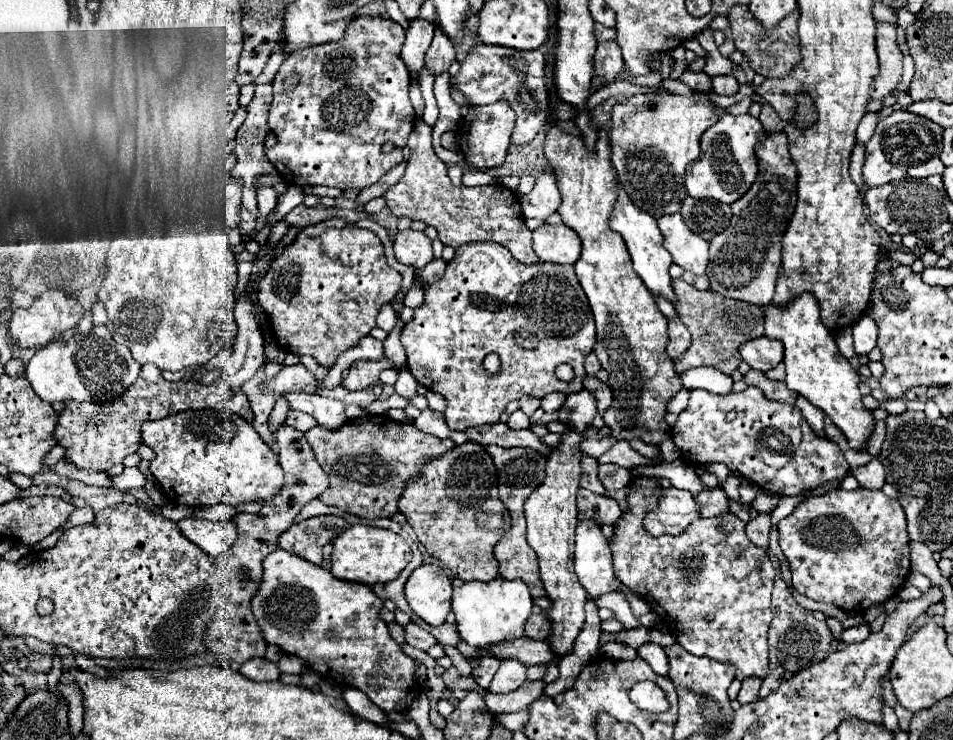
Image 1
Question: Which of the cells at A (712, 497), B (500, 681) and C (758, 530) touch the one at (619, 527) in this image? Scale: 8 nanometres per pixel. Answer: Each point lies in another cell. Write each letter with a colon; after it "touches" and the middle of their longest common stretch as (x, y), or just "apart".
A: touches (715, 516)
B: apart
C: touches (751, 541)

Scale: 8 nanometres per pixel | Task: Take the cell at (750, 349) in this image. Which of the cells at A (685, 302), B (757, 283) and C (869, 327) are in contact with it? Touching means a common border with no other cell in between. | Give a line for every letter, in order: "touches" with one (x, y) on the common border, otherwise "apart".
A: touches (744, 342)
B: apart
C: apart

